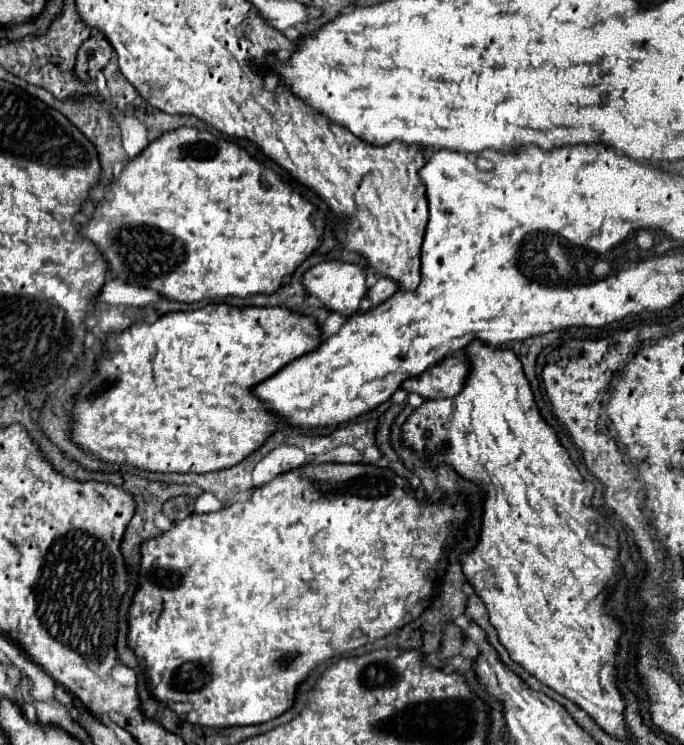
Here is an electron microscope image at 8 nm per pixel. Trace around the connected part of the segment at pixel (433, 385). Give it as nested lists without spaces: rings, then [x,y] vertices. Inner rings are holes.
[[[462,354],[446,356],[442,362],[424,370],[418,378],[410,378],[402,384],[406,392],[418,392],[424,398],[450,398],[462,390],[464,378],[468,374],[468,362]]]

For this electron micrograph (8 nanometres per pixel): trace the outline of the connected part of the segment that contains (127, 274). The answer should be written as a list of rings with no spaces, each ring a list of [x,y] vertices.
[[[176,128],[176,130],[170,130],[162,136],[158,136],[156,140],[152,140],[144,152],[140,152],[136,158],[128,160],[126,170],[122,170],[122,174],[118,174],[118,178],[114,178],[114,182],[110,184],[110,192],[112,192],[112,200],[102,198],[102,202],[98,202],[94,206],[90,220],[80,226],[80,234],[98,246],[100,254],[108,262],[108,272],[112,278],[120,278],[134,286],[150,288],[150,290],[158,292],[162,298],[176,300],[176,302],[198,302],[202,298],[214,298],[214,296],[246,298],[246,296],[260,294],[260,292],[272,294],[280,288],[282,278],[286,274],[292,274],[294,268],[320,246],[320,238],[322,238],[322,230],[324,230],[324,218],[318,216],[318,210],[314,208],[314,204],[304,200],[294,186],[286,184],[274,170],[262,166],[246,150],[238,148],[224,136],[218,138],[210,132],[200,132],[198,128]]]

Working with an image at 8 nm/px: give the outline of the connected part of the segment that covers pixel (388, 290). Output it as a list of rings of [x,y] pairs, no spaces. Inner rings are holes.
[[[380,278],[372,288],[368,288],[366,296],[372,302],[372,306],[378,306],[378,304],[386,302],[396,290],[398,290],[398,286],[394,282],[390,282],[388,278]]]

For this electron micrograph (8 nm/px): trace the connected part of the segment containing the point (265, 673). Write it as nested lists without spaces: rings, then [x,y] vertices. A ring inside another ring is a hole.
[[[308,462],[304,466],[298,466],[294,470],[288,470],[280,476],[276,476],[274,480],[262,484],[262,488],[254,488],[250,500],[246,502],[234,502],[230,506],[224,506],[222,510],[216,510],[216,512],[208,512],[208,514],[190,514],[188,518],[184,520],[178,520],[174,522],[174,526],[168,530],[168,532],[162,532],[160,536],[156,538],[150,538],[146,542],[140,544],[140,570],[138,570],[138,590],[134,592],[132,596],[132,604],[128,608],[128,648],[136,654],[136,656],[142,656],[144,660],[144,668],[148,672],[148,678],[150,678],[150,692],[154,698],[162,700],[170,710],[174,710],[180,718],[192,722],[192,724],[202,724],[202,726],[214,726],[214,728],[226,728],[226,726],[246,726],[246,724],[262,724],[262,722],[268,722],[276,716],[280,716],[284,710],[288,710],[292,706],[292,700],[294,700],[294,692],[296,692],[296,686],[300,684],[300,680],[306,678],[306,674],[316,668],[320,662],[332,658],[332,656],[338,656],[342,652],[348,652],[348,650],[354,650],[354,648],[360,648],[364,646],[366,642],[374,642],[378,638],[384,638],[386,634],[390,634],[392,630],[398,630],[402,628],[404,624],[412,622],[414,618],[420,616],[420,612],[432,602],[434,598],[434,584],[438,573],[438,562],[442,560],[442,556],[446,555],[447,539],[450,537],[452,530],[459,529],[458,522],[464,522],[468,518],[468,510],[464,508],[462,502],[450,502],[450,500],[444,500],[444,504],[424,504],[420,500],[416,500],[414,496],[414,490],[410,488],[410,482],[396,476],[394,472],[390,472],[388,468],[378,468],[378,466],[372,466],[372,464],[332,464],[332,462],[322,462],[322,464],[316,464],[316,462]]]

